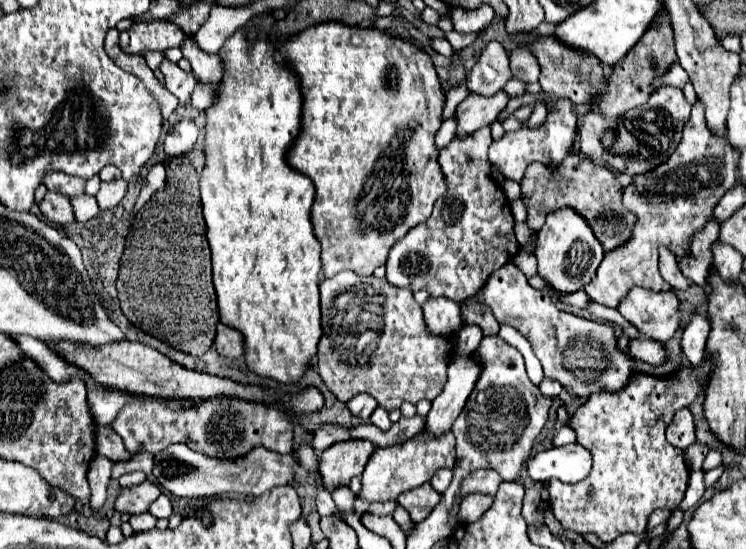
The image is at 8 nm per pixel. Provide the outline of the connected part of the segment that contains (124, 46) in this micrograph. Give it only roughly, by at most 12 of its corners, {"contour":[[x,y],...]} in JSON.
{"contour":[[169,20],[121,32],[121,50],[145,54],[181,46],[187,34]]}

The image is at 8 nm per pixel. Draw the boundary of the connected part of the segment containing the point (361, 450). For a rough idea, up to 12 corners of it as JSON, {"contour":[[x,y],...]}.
{"contour":[[345,440],[321,454],[327,490],[361,476],[375,446]]}

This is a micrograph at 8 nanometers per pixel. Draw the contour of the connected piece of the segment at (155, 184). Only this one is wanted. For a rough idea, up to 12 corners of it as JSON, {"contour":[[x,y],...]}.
{"contour":[[165,162],[145,176],[135,204],[139,210],[159,188],[165,186]]}

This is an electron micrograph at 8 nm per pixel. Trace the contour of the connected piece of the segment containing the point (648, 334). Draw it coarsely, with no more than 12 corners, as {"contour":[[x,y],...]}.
{"contour":[[631,288],[617,306],[643,338],[667,342],[679,326],[673,290]]}

